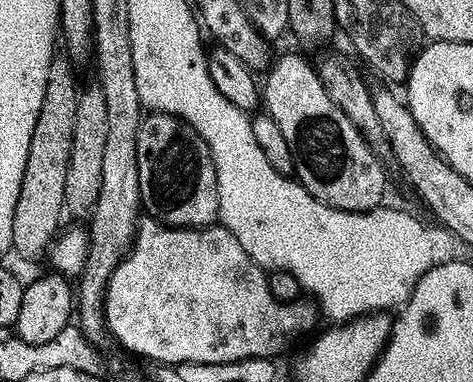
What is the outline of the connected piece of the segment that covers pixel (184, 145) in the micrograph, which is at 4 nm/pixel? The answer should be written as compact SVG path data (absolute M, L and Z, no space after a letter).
M166 112L146 115L139 126L139 190L144 211L171 228L207 228L218 219L215 162L207 142L190 126Z

